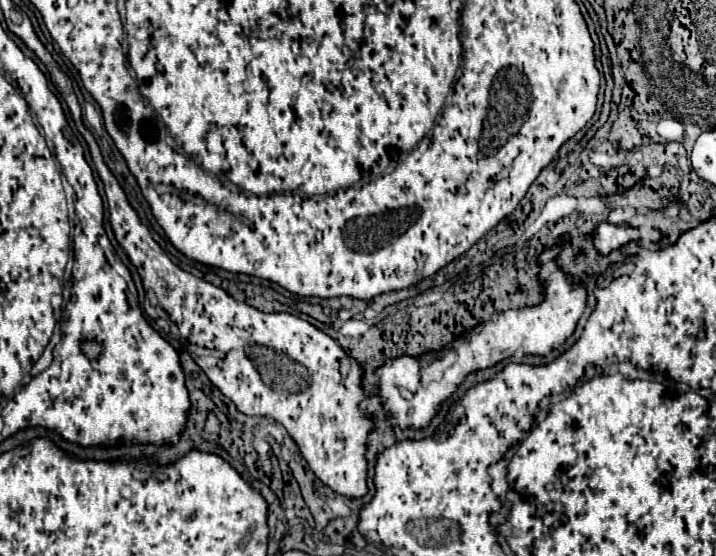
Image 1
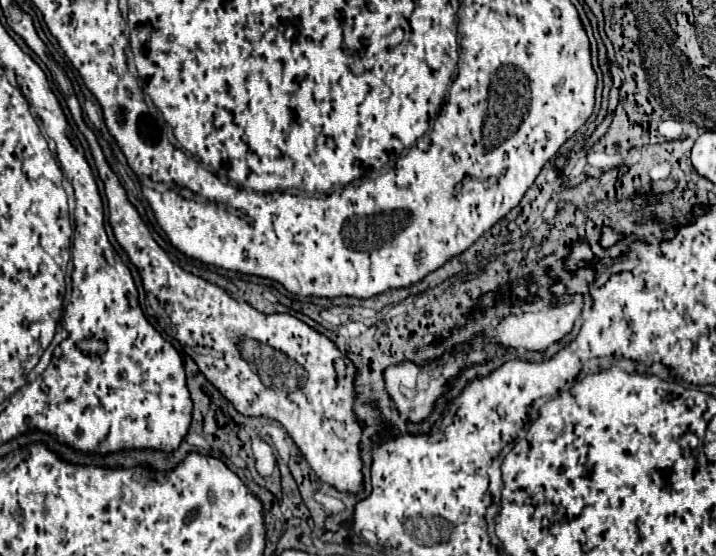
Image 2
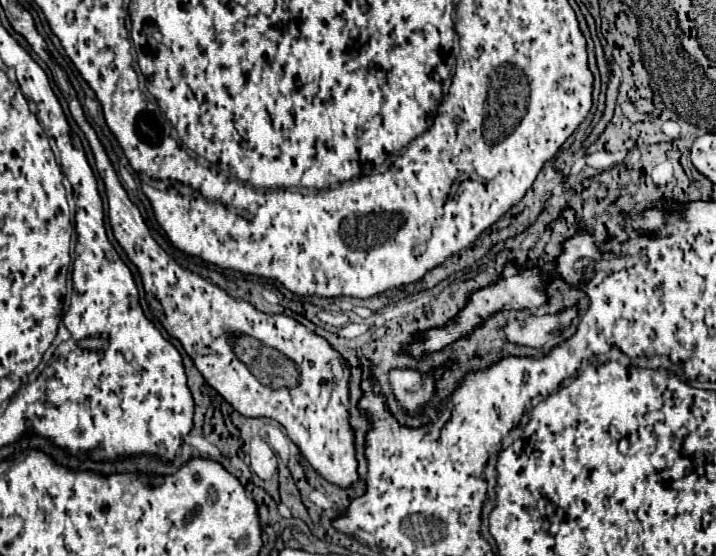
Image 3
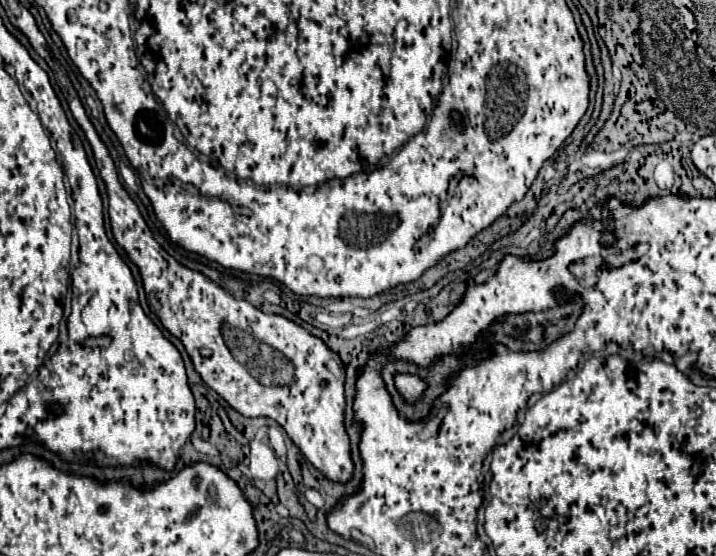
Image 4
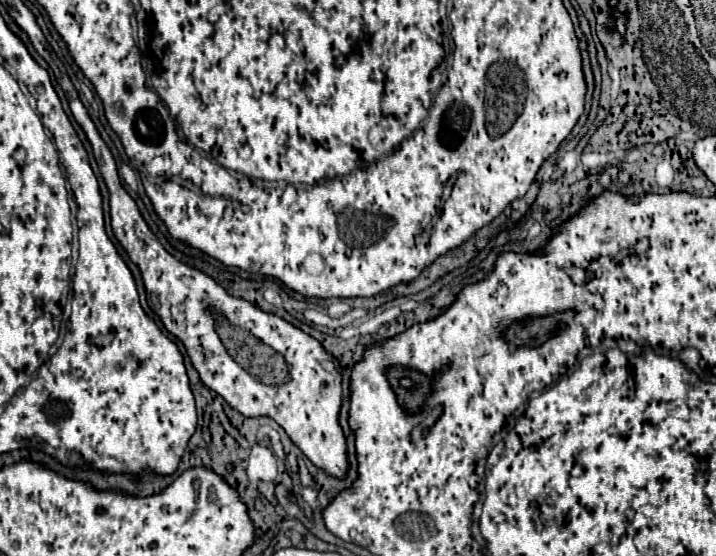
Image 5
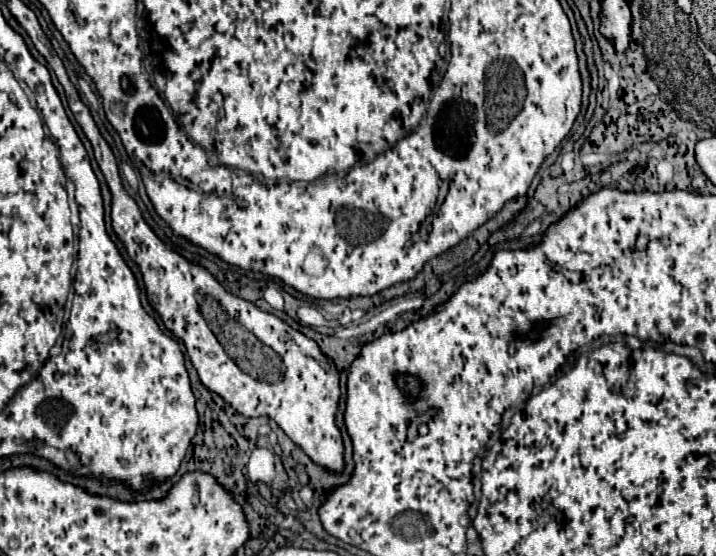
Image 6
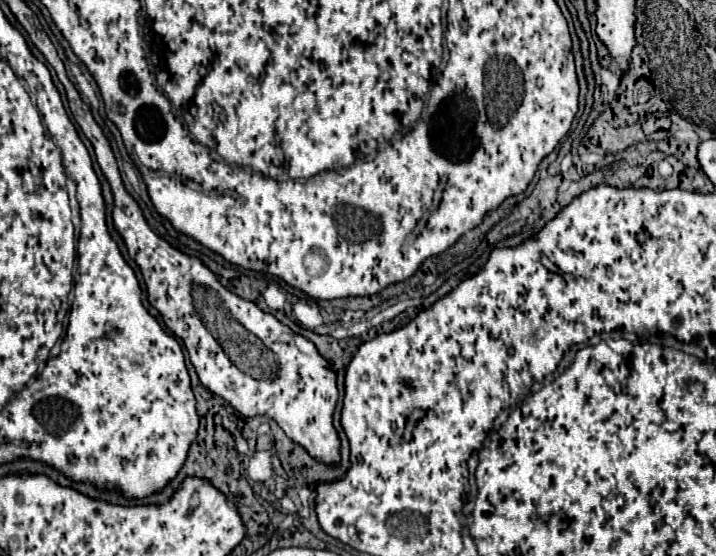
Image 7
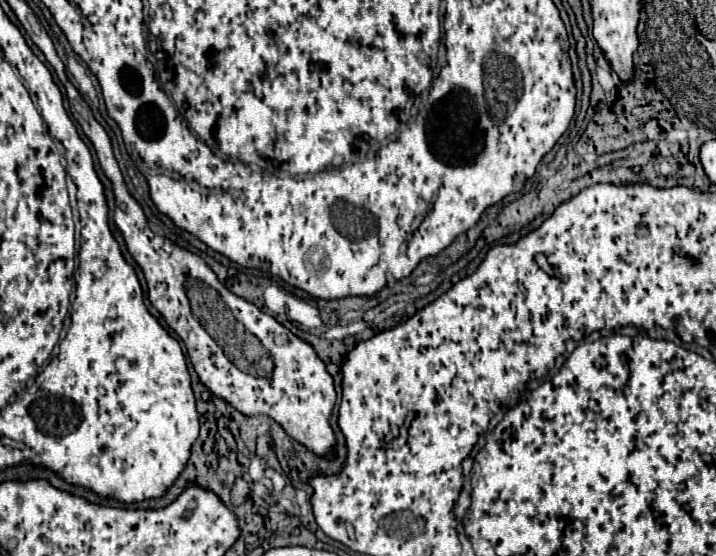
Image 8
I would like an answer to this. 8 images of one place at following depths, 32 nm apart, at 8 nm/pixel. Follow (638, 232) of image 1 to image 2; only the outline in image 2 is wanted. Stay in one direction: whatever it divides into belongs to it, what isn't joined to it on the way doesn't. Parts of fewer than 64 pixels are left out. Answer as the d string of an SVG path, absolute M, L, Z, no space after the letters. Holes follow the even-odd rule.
M602 226L600 232L602 232L602 238L600 238L600 246L602 246L602 248L610 248L610 246L614 246L616 242L620 242L620 240L626 238L624 232L616 232L616 230L610 228L610 226Z

